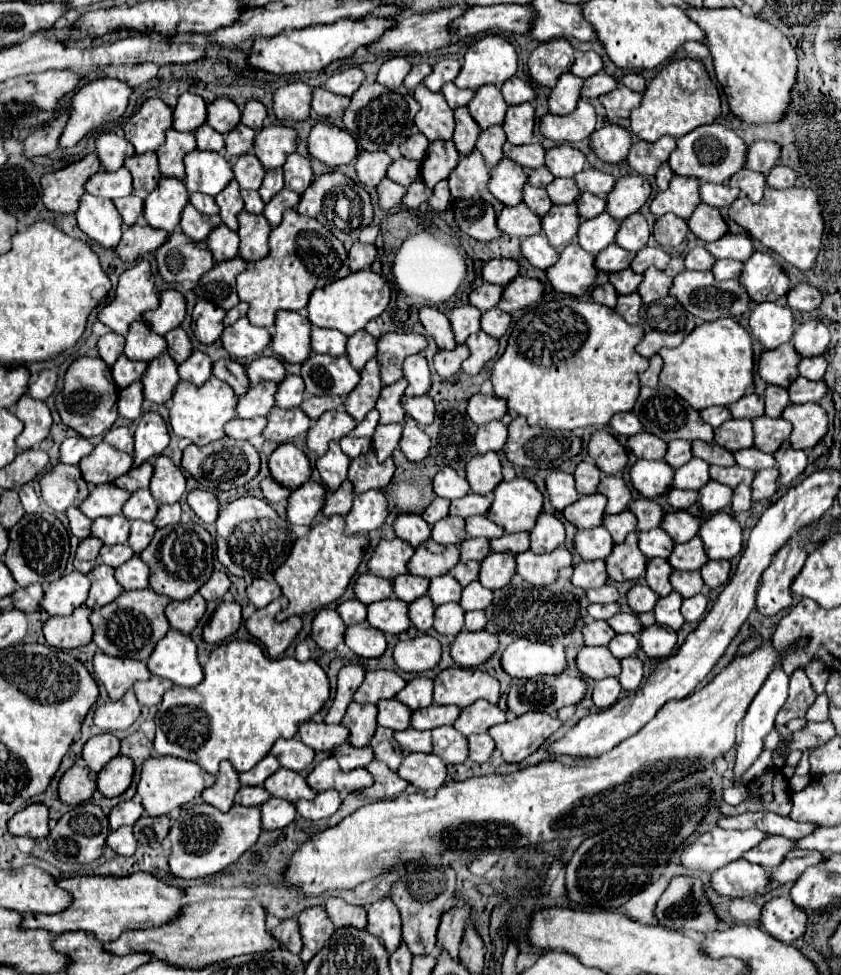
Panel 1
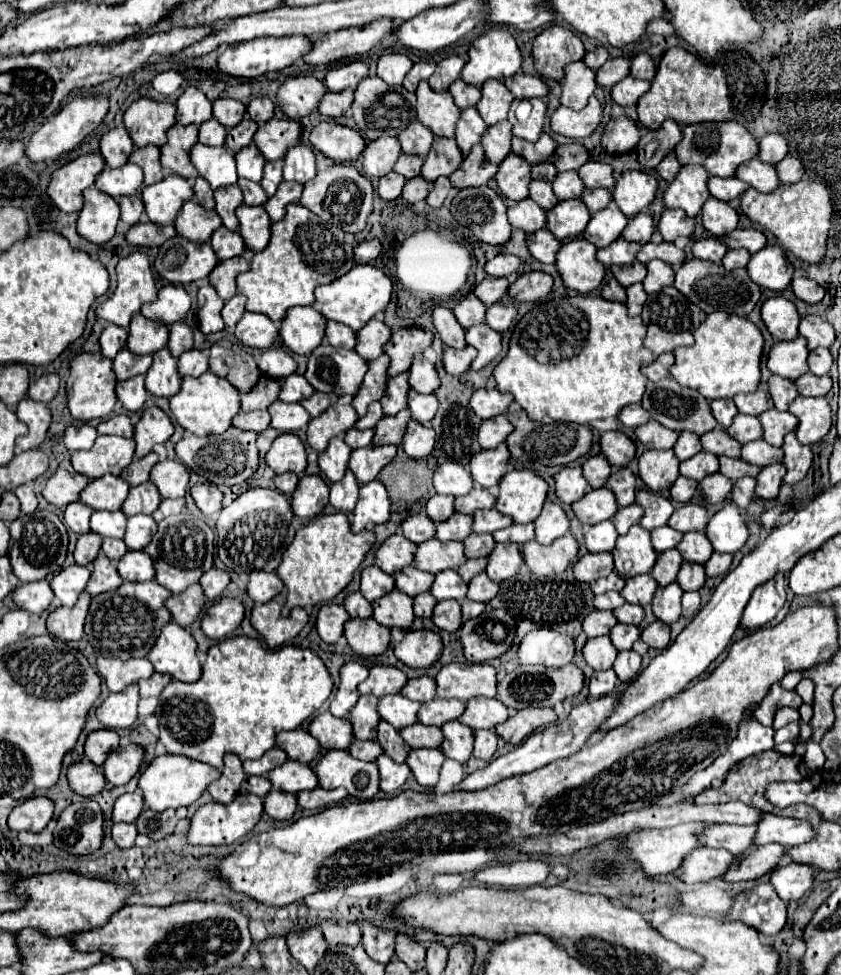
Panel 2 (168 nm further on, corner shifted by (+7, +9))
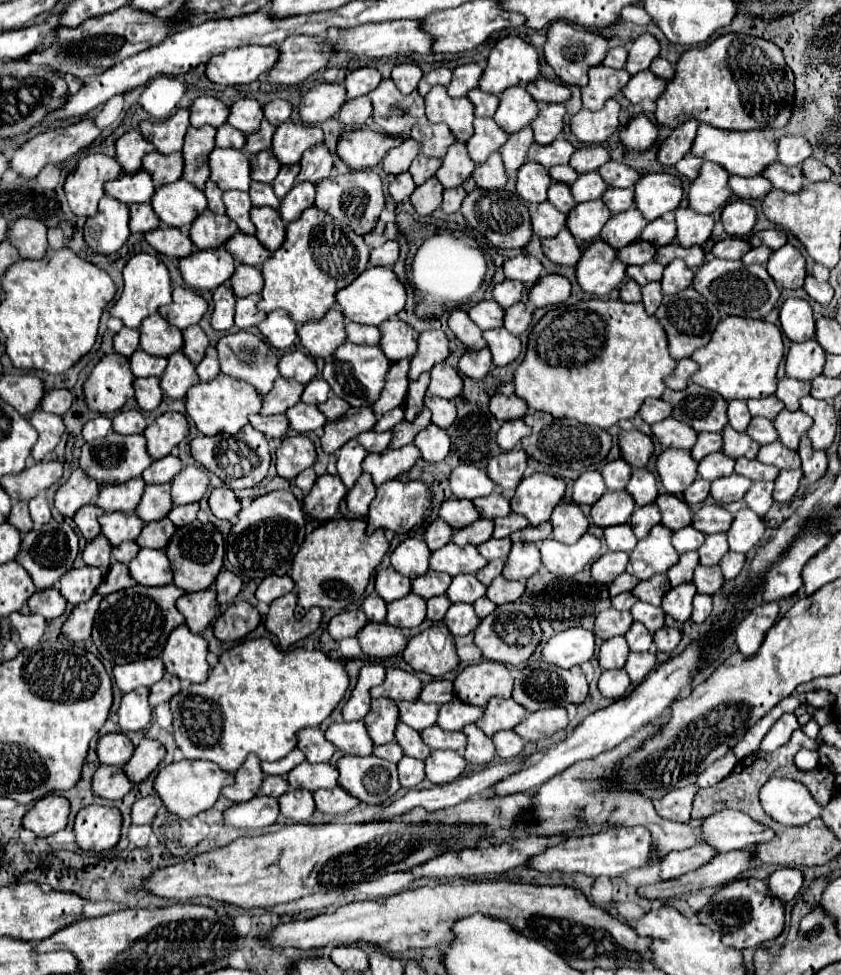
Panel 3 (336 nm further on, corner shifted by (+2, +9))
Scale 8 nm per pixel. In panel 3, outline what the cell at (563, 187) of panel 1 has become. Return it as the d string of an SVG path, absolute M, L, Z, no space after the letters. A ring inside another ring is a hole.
M582 173L578 177L578 181L570 185L570 189L572 189L574 199L578 203L584 203L584 201L600 199L608 191L608 185L604 183L604 179L598 173Z

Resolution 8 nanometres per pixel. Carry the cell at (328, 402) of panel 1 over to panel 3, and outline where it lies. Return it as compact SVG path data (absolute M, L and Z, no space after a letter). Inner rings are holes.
M330 395L330 399L328 399L326 403L320 403L320 405L318 405L318 409L326 415L328 421L336 421L336 419L340 419L342 415L346 415L346 411L350 409L350 405L348 405L346 401L338 399L336 395Z

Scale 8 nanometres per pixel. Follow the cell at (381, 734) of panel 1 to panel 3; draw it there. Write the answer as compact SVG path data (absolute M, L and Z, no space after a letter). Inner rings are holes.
M398 723L398 727L396 727L396 741L400 743L400 747L404 749L404 753L408 757L426 759L430 755L430 747L422 741L420 733L404 723Z

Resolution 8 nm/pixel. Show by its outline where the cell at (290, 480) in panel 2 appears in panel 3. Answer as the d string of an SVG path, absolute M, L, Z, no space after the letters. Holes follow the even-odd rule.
M310 467L310 469L304 469L304 471L296 477L296 481L294 481L294 483L296 483L304 493L308 493L308 491L312 489L312 485L314 485L316 477L318 477L318 475L316 475L316 473L314 473L314 469Z

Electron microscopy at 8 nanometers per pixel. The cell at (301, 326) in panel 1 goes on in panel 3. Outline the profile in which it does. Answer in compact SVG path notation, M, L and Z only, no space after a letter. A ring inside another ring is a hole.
M332 307L322 323L304 323L300 329L300 341L312 357L330 357L346 341L344 315Z

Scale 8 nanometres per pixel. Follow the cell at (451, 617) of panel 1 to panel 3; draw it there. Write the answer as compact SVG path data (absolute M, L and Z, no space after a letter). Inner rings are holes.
M452 603L446 613L446 627L452 635L468 635L480 625L480 617L476 615L472 605L466 603Z

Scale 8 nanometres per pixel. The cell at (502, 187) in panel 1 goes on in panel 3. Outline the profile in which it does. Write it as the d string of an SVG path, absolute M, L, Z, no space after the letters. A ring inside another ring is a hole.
M528 161L518 169L516 189L530 203L544 203L546 201L546 191L552 183L554 181L548 175L548 169L542 167L540 163Z

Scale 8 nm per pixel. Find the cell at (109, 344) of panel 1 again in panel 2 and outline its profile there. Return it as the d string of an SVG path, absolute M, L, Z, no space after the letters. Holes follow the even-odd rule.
M107 325L99 337L99 343L101 343L101 353L107 359L113 359L117 351L127 343L127 331L117 325Z

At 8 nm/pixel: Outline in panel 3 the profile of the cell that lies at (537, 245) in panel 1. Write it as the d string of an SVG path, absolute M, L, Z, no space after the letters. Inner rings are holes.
M562 229L556 237L552 239L544 239L542 241L542 249L546 253L546 257L558 265L576 265L582 251L580 245L576 243L576 239L572 237L570 231Z

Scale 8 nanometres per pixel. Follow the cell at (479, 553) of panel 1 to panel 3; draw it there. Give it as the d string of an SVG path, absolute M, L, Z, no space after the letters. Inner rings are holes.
M492 537L486 543L482 543L482 547L478 547L478 551L482 557L492 561L492 559L506 559L510 553L510 547L512 547L512 541L508 537L506 539L494 539Z

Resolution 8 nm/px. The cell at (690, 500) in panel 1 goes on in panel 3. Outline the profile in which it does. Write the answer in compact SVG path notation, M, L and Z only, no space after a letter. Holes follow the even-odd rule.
M696 479L686 491L684 491L684 501L688 505L700 505L706 501L706 497L710 495L710 481L704 481L704 479Z

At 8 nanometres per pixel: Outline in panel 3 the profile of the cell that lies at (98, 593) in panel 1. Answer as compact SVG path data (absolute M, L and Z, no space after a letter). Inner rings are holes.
M116 561L116 563L110 565L104 581L98 587L98 593L100 595L110 595L110 593L114 593L118 589L126 589L126 587L134 587L134 585L136 585L136 581L130 577L128 567Z

